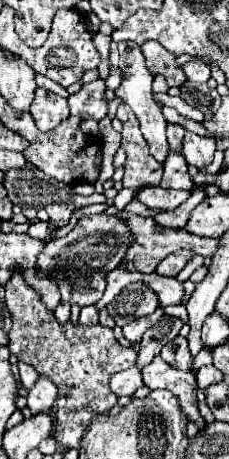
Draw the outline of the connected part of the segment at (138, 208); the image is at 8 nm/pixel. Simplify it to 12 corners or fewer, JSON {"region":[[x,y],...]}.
{"region":[[133,199],[125,209],[143,217],[153,218],[160,211],[147,209]]}

